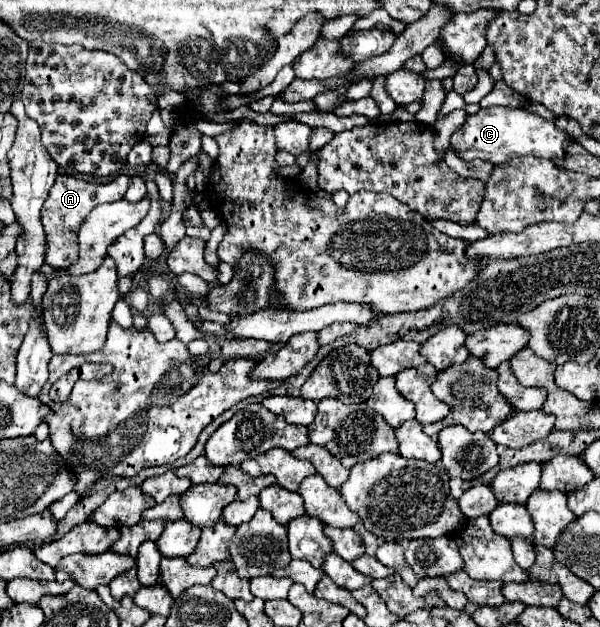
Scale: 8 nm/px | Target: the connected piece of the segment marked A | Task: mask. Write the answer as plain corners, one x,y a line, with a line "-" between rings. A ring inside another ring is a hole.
60,174
50,188
50,194
42,206
42,226
48,238
48,250
46,250
46,264
50,266
70,266
78,260
78,230
82,220
88,216
90,210
94,210
102,200
122,200
126,194
126,188
130,184
128,174
118,174
108,184
92,184
82,178
64,176

